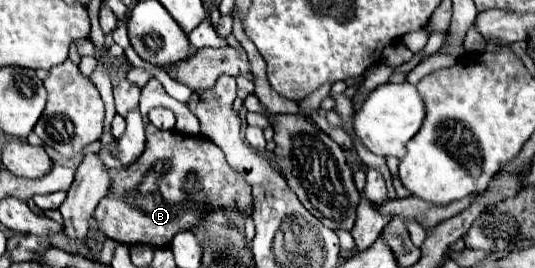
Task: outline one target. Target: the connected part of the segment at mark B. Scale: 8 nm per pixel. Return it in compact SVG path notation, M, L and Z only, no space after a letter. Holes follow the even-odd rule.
M151 123L145 127L145 135L147 135L147 141L145 141L143 155L133 165L121 171L111 169L113 197L103 197L103 201L95 209L95 219L99 221L105 237L125 245L141 243L151 247L169 247L173 237L179 231L191 231L207 217L209 211L223 211L223 209L229 213L237 211L243 219L251 215L253 211L251 187L245 181L245 177L241 177L241 173L237 173L235 169L227 165L225 153L221 153L217 145L213 145L209 139L181 135L179 131L161 131ZM191 173L195 173L197 189L185 191L185 181Z

